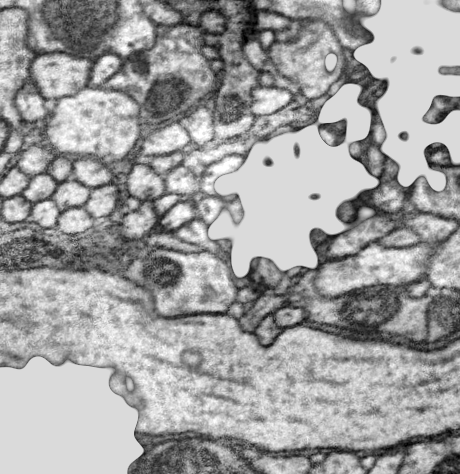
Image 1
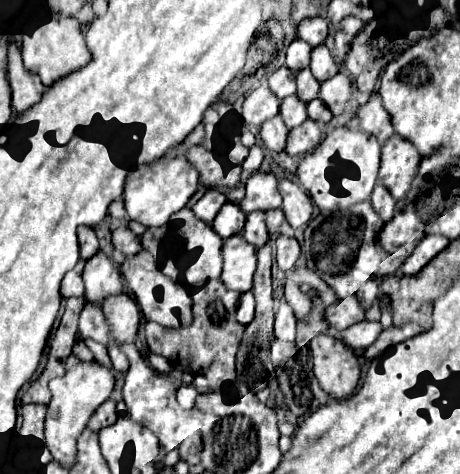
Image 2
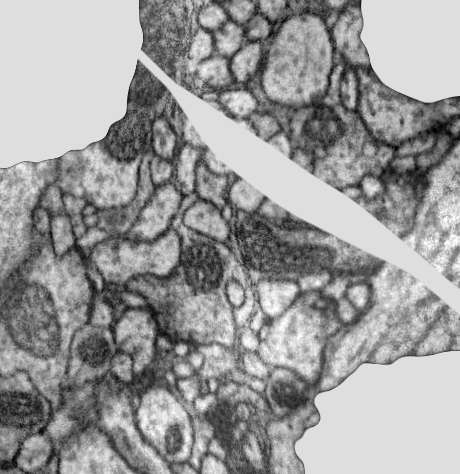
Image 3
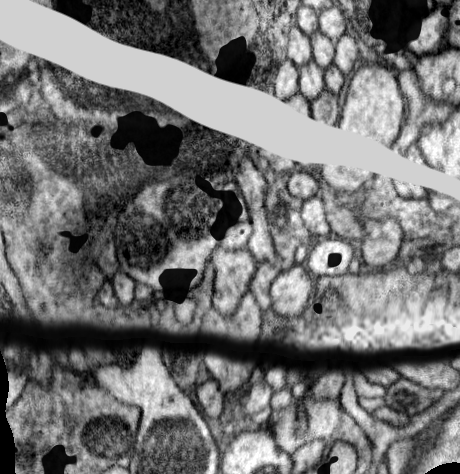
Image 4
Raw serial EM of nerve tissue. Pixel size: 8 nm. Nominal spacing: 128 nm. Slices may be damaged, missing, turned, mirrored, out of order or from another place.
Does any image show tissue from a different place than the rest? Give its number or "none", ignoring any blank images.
none

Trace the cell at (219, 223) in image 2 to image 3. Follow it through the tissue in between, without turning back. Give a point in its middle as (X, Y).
(164, 140)

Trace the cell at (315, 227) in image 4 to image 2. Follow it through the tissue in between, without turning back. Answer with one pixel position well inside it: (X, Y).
(255, 230)

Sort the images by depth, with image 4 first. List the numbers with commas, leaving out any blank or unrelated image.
4, 3, 1, 2

